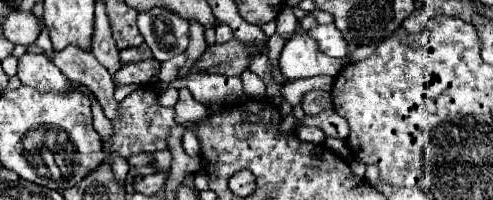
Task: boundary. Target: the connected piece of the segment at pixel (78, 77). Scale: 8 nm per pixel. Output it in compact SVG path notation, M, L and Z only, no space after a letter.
M68 46L62 52L54 52L52 62L62 74L66 74L70 82L84 84L94 92L108 120L116 116L120 104L114 100L116 86L112 82L112 76L108 76L108 70L100 62L96 62L90 52L78 50L76 46Z

